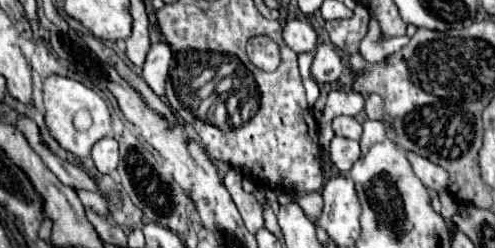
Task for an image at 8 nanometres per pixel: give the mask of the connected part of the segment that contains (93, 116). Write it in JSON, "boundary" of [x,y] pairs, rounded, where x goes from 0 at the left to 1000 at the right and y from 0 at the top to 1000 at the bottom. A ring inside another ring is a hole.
{"boundary":[[[99,306],[87,331],[87,411],[95,435],[91,492],[95,492],[103,548],[123,581],[123,597],[147,613],[156,637],[180,629],[188,581],[224,540],[224,484],[220,484],[216,419],[208,411],[208,395],[196,371],[188,371],[184,355],[168,347],[156,323],[127,315],[127,306]],[[164,452],[172,452],[172,468],[180,460],[180,516],[176,524],[160,524]]]}

